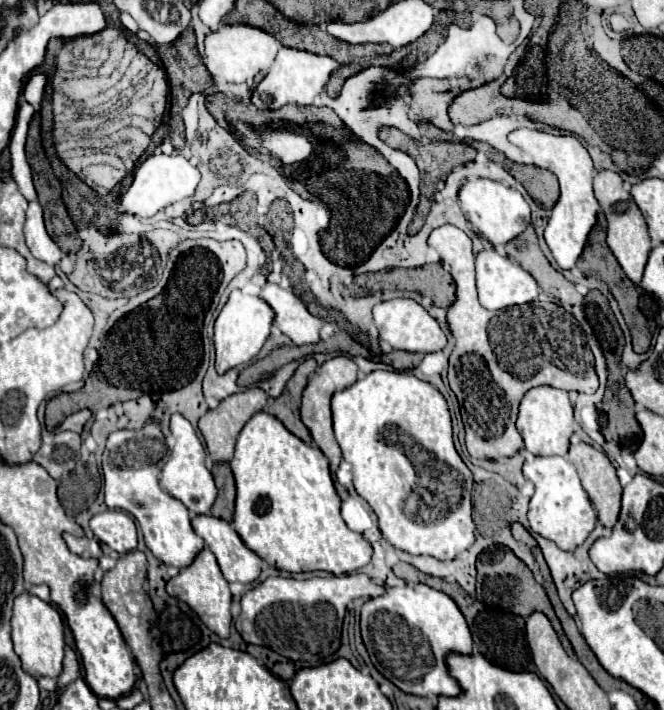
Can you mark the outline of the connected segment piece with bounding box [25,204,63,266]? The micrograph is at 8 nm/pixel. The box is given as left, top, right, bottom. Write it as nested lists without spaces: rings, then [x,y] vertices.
[[[33,206],[33,210],[27,210],[27,222],[25,222],[25,240],[27,246],[31,250],[31,254],[39,260],[49,262],[51,266],[55,266],[59,262],[59,258],[63,256],[63,252],[59,250],[59,246],[51,240],[51,236],[45,230],[43,224],[43,210],[41,206]]]

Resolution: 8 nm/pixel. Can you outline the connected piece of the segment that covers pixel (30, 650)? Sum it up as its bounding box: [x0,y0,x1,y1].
[13,594,65,678]

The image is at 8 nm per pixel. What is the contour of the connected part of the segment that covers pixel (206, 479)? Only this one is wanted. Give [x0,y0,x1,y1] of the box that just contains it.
[161,414,217,516]

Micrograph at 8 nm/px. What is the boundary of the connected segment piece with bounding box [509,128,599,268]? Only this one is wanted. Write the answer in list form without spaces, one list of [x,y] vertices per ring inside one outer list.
[[[517,128],[509,132],[509,140],[519,146],[535,166],[551,170],[561,186],[561,194],[557,204],[551,208],[551,216],[545,228],[545,242],[553,252],[559,268],[573,268],[583,246],[587,242],[587,234],[593,228],[599,212],[599,202],[593,196],[593,178],[597,171],[593,161],[581,140],[573,134],[553,134],[535,128]]]

